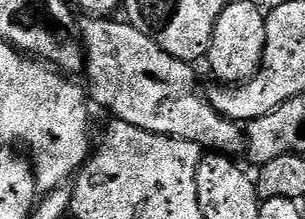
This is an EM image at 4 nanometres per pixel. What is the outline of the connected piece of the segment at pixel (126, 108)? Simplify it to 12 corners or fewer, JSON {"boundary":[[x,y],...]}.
{"boundary":[[118,17],[80,23],[89,98],[117,122],[241,156],[195,68]]}

